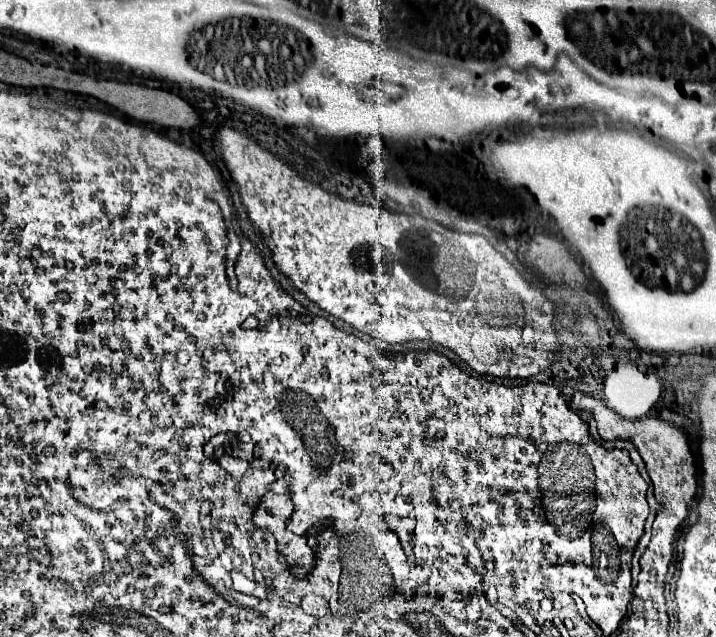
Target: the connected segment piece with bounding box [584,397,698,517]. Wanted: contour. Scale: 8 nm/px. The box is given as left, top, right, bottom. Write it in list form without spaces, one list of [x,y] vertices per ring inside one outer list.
[[[588,397],[584,407],[594,415],[596,423],[598,423],[598,433],[604,441],[630,439],[636,445],[638,453],[642,455],[642,459],[648,467],[648,475],[654,485],[654,495],[670,511],[672,517],[674,517],[672,507],[688,507],[690,505],[690,501],[696,495],[696,487],[698,487],[696,467],[694,467],[694,457],[690,453],[686,435],[678,427],[674,427],[666,421],[660,421],[656,417],[644,417],[638,421],[624,421],[618,413],[612,413],[612,409],[608,409],[602,401],[596,401],[592,397]]]

